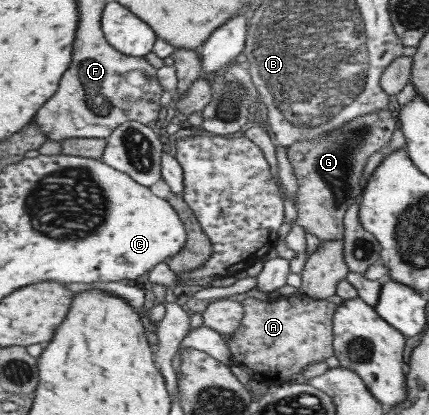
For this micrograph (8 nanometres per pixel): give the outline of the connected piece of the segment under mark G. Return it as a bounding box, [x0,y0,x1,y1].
[287,109,399,242]

